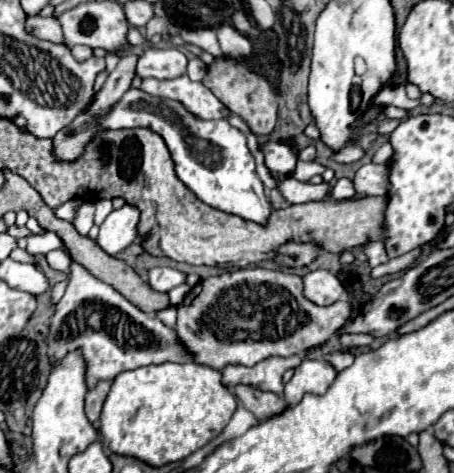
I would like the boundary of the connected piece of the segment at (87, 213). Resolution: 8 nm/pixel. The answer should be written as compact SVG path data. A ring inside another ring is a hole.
M87 202L87 204L83 204L83 206L79 208L73 224L75 224L75 228L77 228L81 234L87 234L89 228L93 226L93 212L95 212L95 206L93 206L91 202Z

